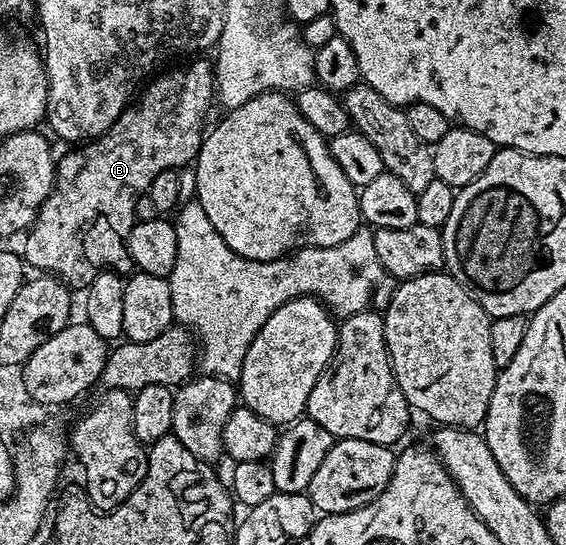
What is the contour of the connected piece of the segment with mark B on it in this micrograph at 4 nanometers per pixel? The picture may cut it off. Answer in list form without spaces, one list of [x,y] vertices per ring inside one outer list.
[[[209,63],[194,64],[187,72],[170,72],[161,76],[151,79],[141,89],[137,99],[123,110],[120,118],[103,136],[75,147],[70,150],[74,152],[67,156],[57,157],[54,190],[40,206],[38,216],[25,233],[26,241],[20,247],[20,255],[31,269],[38,268],[34,270],[57,276],[74,290],[85,289],[102,271],[112,269],[120,274],[135,271],[126,240],[136,223],[138,201],[149,193],[156,174],[182,170],[197,161],[208,128],[206,119],[210,116],[210,107],[216,104],[214,73]]]

